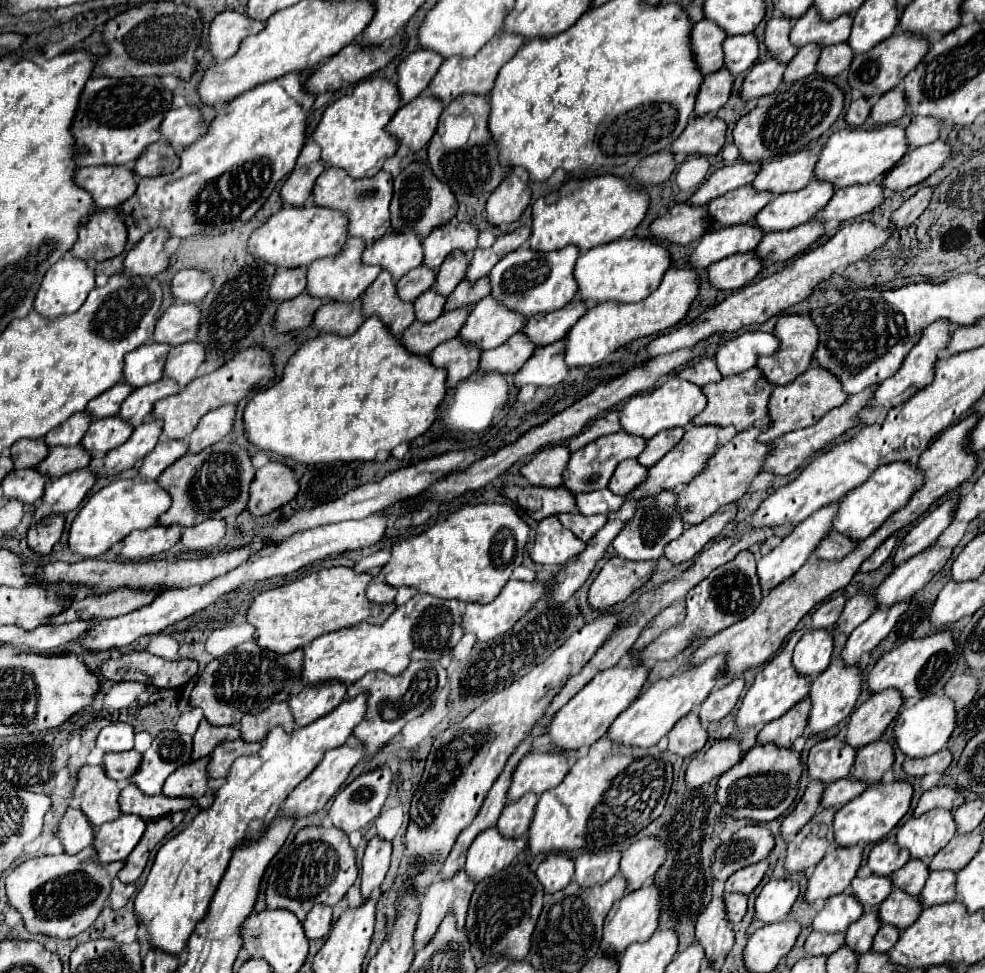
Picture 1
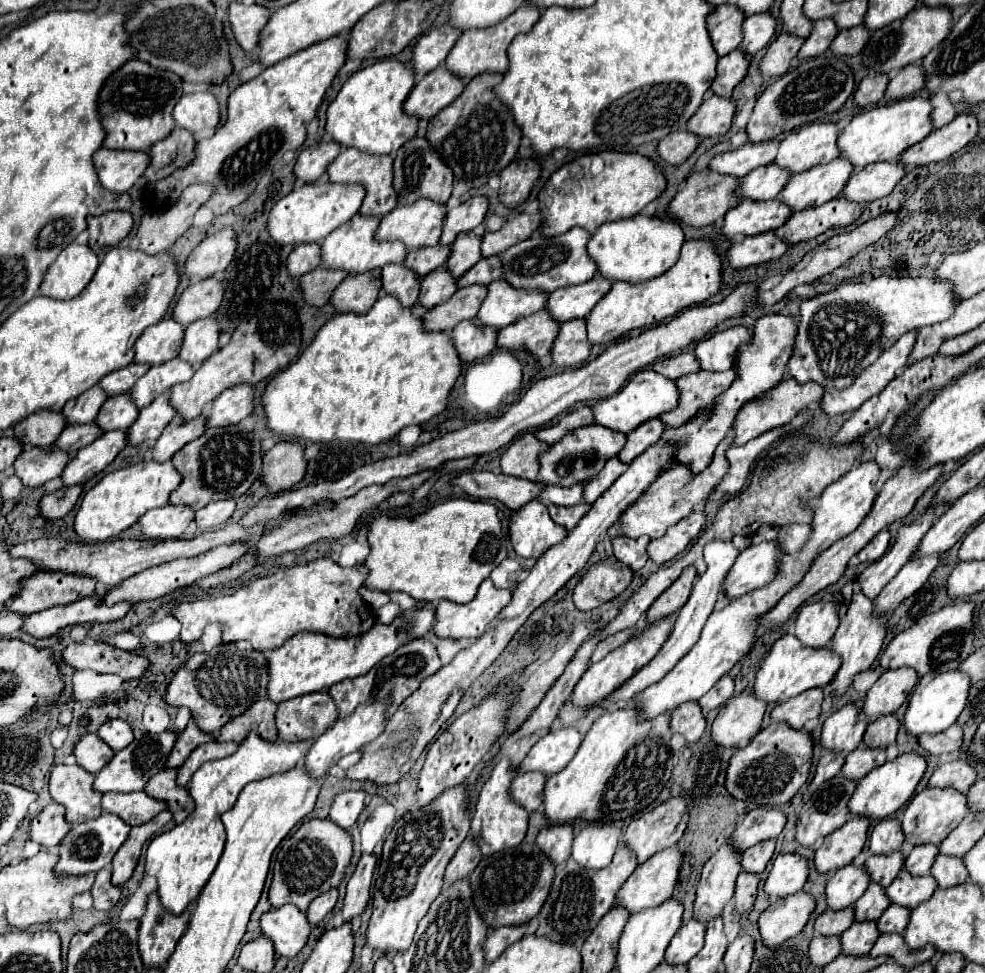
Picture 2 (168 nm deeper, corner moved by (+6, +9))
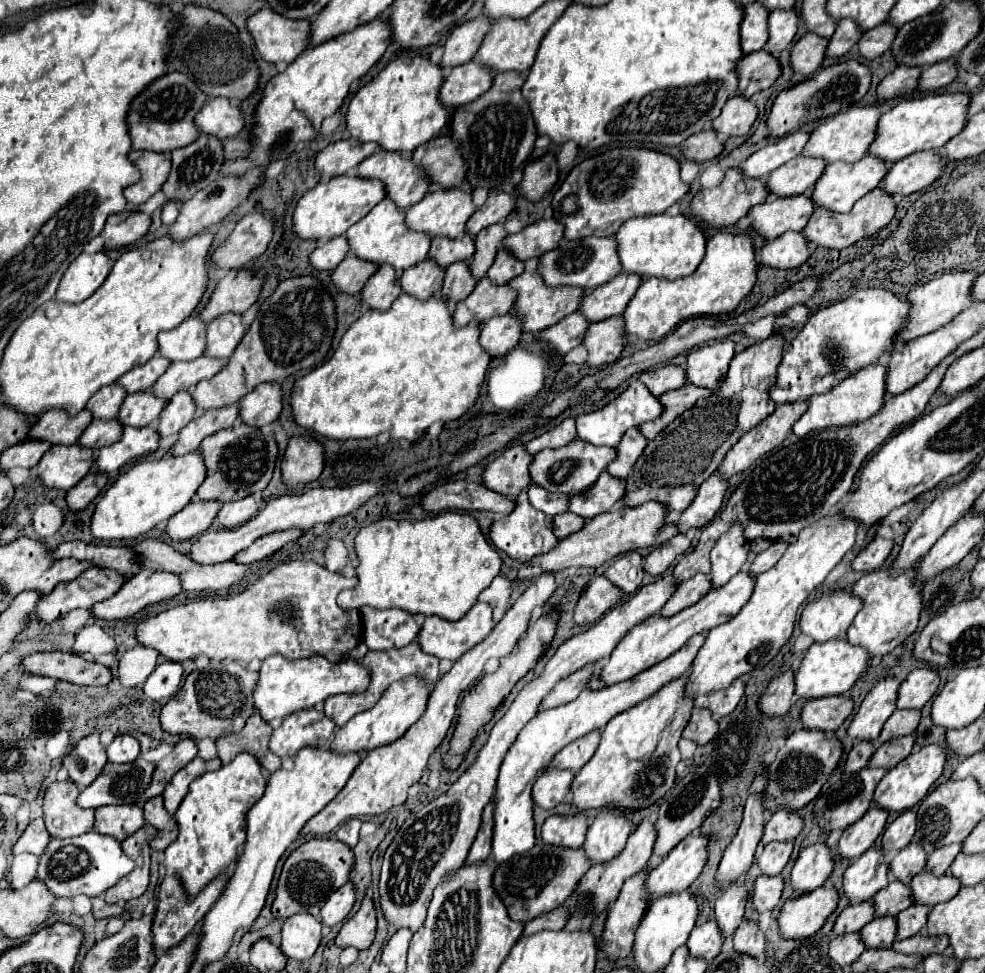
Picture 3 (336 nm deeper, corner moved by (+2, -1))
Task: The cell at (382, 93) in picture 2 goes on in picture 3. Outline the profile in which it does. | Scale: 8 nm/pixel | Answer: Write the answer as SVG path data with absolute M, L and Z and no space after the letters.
M400 55L390 61L376 79L364 85L350 101L346 129L352 139L362 143L376 141L386 151L412 153L418 145L438 135L450 119L450 109L438 103L438 89L444 81L444 69L418 55Z

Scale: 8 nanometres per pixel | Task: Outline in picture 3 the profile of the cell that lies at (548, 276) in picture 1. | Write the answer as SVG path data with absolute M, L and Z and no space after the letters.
M584 237L576 241L562 241L558 249L544 253L538 259L538 271L542 273L546 285L574 285L584 287L588 291L596 289L598 285L608 283L612 277L622 273L620 259L616 255L616 237Z

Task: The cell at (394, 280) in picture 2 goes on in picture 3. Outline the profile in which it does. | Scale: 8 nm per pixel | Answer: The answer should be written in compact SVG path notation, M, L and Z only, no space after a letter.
M430 257L408 267L400 277L402 291L406 291L422 301L432 297L434 293L438 293L442 287L442 281L444 281L444 267L440 267Z

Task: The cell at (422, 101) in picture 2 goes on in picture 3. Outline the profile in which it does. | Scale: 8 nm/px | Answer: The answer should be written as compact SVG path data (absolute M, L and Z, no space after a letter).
M468 61L448 73L444 85L440 87L440 101L450 109L462 107L486 93L492 87L492 81L492 71L484 71L484 67L476 67L476 63Z

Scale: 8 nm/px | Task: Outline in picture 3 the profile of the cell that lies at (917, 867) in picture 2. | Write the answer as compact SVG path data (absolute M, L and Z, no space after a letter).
M954 843L954 845L946 845L936 849L930 857L928 857L928 865L926 869L932 871L934 875L944 875L948 871L948 867L952 865L954 857L962 851L962 843Z

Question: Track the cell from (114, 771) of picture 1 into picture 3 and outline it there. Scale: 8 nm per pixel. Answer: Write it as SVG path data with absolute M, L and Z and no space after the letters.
M92 733L76 743L76 747L62 759L62 767L78 787L88 787L106 765L106 751L100 743L100 735Z

